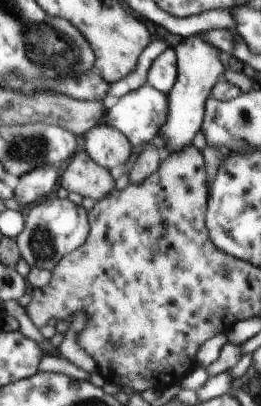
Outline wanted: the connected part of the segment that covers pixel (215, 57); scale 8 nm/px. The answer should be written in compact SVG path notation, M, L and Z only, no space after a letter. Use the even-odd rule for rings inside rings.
M200 35L186 38L174 48L177 57L177 76L172 83L172 88L166 95L168 100L168 113L164 124L159 129L158 135L166 142L163 155L178 153L190 147L196 132L202 125L204 116L204 102L210 96L210 90L215 88L225 72L220 62L220 50L206 43Z

